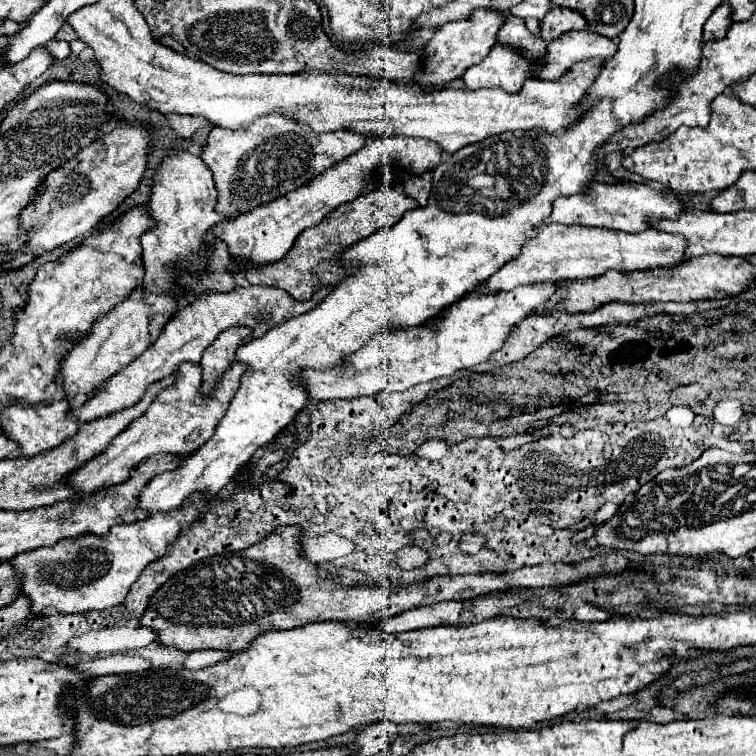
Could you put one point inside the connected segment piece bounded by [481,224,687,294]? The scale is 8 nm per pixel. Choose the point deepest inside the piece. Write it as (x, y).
(557, 252)

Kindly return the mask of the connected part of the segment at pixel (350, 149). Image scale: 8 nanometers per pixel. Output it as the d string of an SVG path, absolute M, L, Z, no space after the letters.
M271 112L257 118L249 128L231 130L215 126L207 136L201 158L215 178L215 188L219 192L217 212L235 218L303 186L363 146L365 136L359 132L333 130L315 134L309 124L295 122L279 112Z

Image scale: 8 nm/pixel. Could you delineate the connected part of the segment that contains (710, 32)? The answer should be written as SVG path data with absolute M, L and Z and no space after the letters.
M727 2L721 4L721 6L709 16L709 20L705 22L703 40L707 42L707 40L721 40L721 38L725 38L727 32L729 32L729 26L733 24L731 16L733 16L731 6L729 6Z

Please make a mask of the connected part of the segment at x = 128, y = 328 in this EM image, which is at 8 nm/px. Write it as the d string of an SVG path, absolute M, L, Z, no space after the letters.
M139 288L125 302L119 302L107 316L99 318L99 322L93 324L91 334L85 336L81 342L77 342L69 350L65 360L61 360L59 374L63 378L63 388L67 396L93 392L107 378L111 378L113 374L123 370L129 362L133 362L133 358L137 358L143 350L147 350L149 344L159 336L163 326L173 316L173 310L177 310L177 298L145 294L143 288Z

